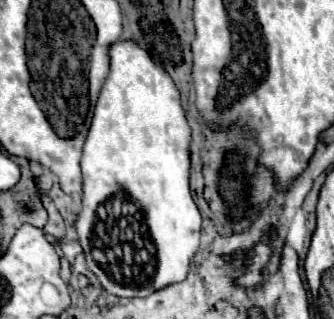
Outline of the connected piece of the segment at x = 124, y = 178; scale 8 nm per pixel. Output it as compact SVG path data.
M118 42L110 48L110 74L100 90L100 98L96 102L94 118L84 142L84 156L82 156L82 174L84 174L84 188L82 188L82 210L76 220L76 232L78 232L78 242L82 246L82 252L86 256L88 270L98 278L102 288L110 292L112 296L120 298L144 298L164 286L182 282L188 276L190 262L194 254L198 252L200 244L200 210L196 208L192 196L190 196L190 186L188 186L188 176L190 176L190 128L184 116L184 110L180 106L180 94L178 88L174 86L172 78L164 68L158 68L150 54L142 50L134 42Z

